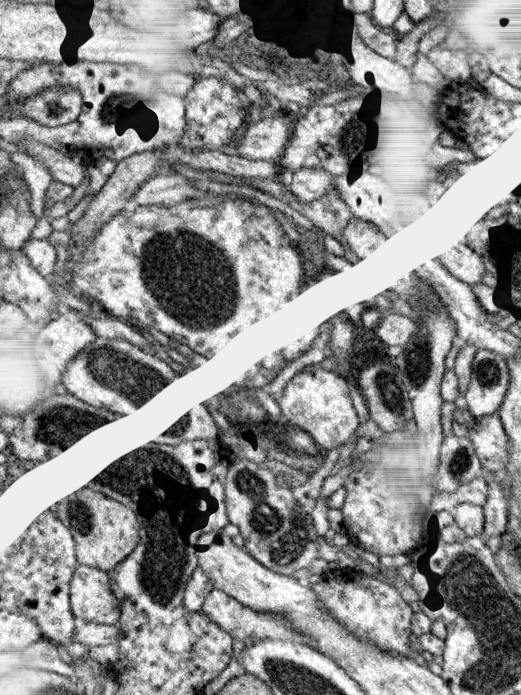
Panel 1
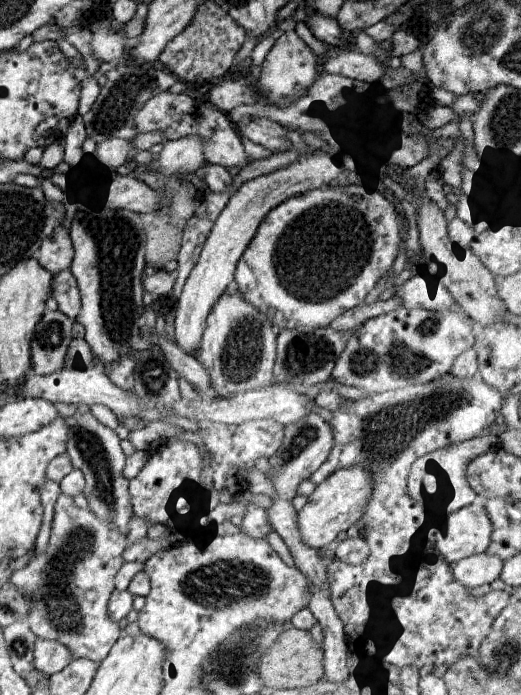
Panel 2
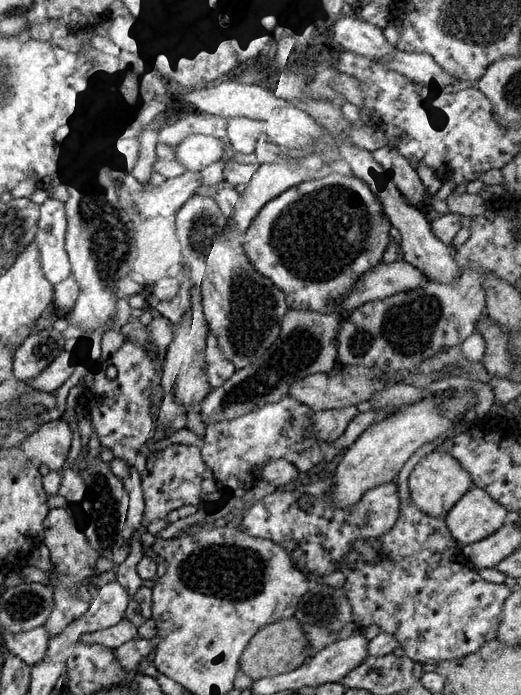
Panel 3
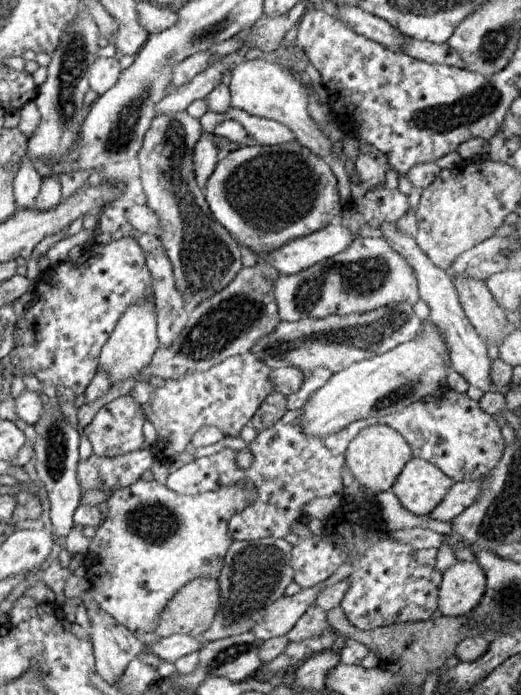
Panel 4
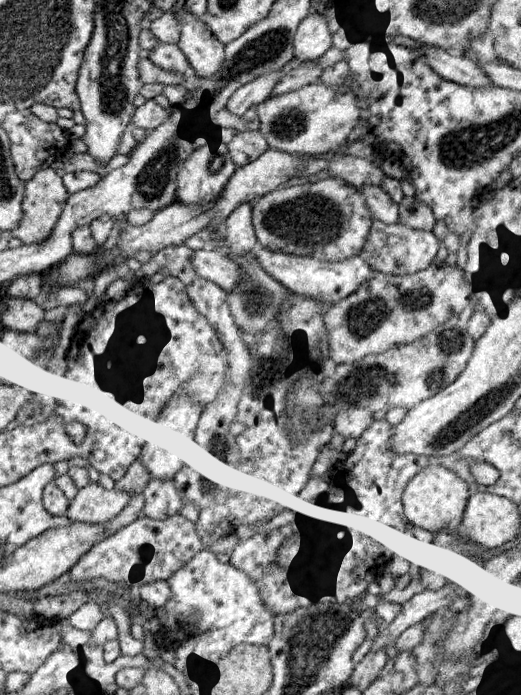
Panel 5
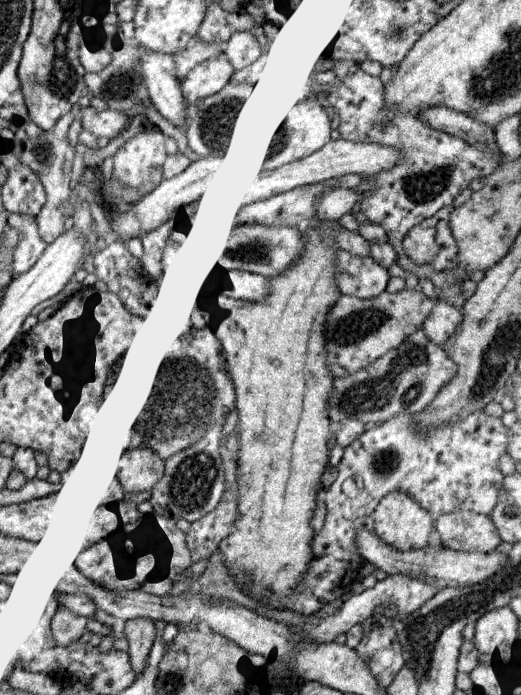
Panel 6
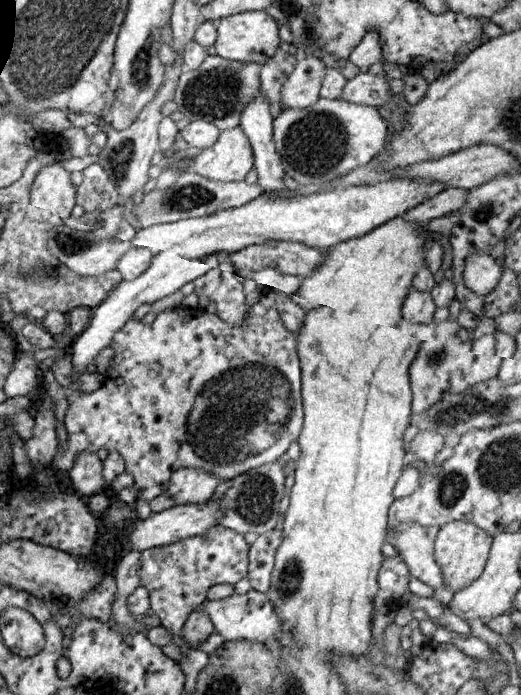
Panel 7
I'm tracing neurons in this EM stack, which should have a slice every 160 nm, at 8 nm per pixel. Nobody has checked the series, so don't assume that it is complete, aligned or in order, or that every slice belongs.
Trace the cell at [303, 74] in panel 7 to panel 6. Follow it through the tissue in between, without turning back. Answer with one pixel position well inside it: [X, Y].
[208, 78]

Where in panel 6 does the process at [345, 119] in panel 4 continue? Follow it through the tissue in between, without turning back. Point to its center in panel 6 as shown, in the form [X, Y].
[436, 168]

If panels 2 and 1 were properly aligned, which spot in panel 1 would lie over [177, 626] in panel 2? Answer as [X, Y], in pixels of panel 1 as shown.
[379, 667]

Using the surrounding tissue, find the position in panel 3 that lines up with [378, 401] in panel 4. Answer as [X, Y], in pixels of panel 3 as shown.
[434, 433]

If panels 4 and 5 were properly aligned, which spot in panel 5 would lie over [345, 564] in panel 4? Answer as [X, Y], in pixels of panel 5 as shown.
[402, 621]

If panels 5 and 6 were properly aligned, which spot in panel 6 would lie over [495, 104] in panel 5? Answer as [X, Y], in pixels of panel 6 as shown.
[450, 135]

